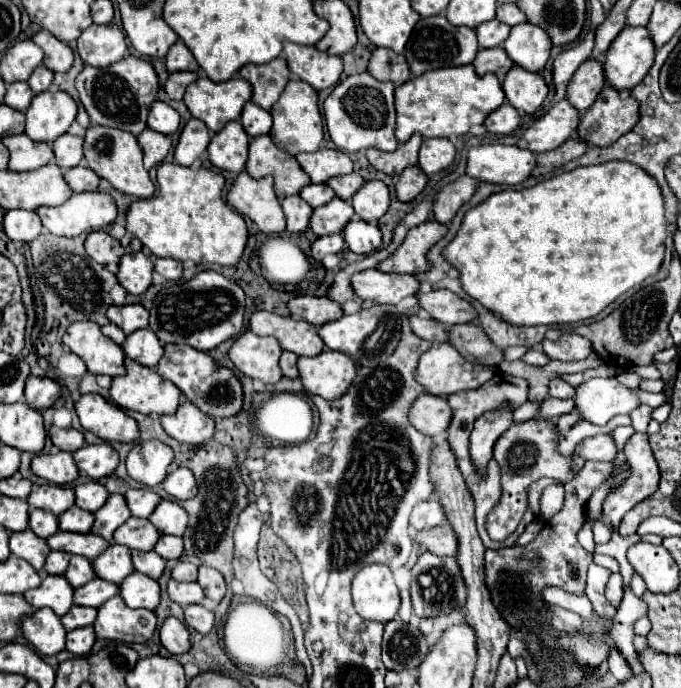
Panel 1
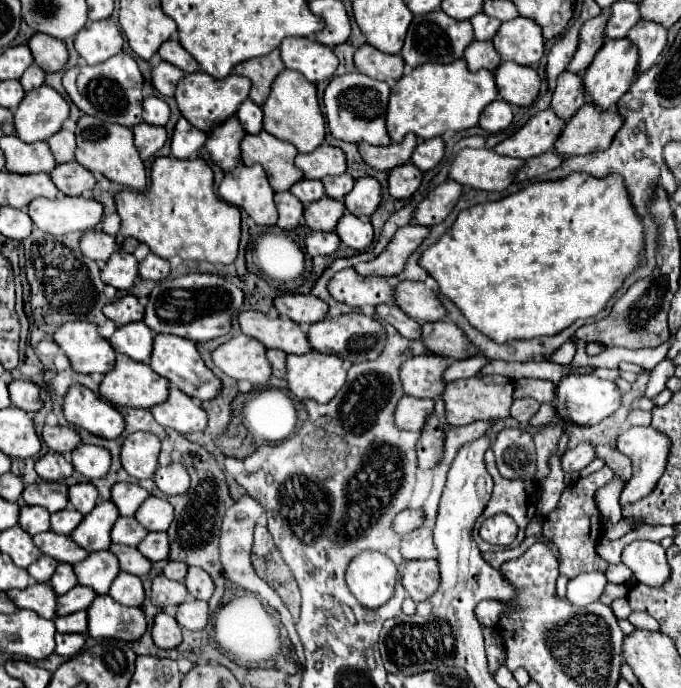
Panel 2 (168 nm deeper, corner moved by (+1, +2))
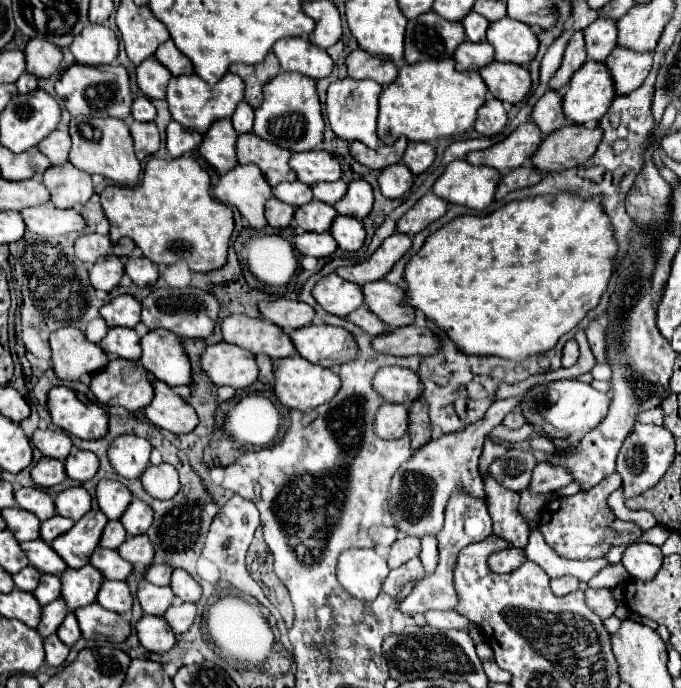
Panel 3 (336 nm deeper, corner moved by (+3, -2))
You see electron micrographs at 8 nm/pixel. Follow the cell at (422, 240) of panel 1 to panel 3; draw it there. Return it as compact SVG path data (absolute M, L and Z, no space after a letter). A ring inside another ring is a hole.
M395 232L377 248L377 252L369 260L355 264L355 266L341 266L335 272L349 282L357 282L359 286L381 280L381 278L385 278L385 274L391 272L395 262L403 254L407 254L407 250L411 248L411 242L413 242L411 236Z

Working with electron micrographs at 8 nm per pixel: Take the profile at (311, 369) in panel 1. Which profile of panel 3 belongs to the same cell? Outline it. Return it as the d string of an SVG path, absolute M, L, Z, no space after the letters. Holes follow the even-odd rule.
M293 354L289 358L281 358L281 360L273 360L273 366L275 366L273 390L279 398L279 402L287 408L295 408L295 410L317 408L321 404L327 404L341 388L341 380L333 370L323 368L319 364L311 364L309 360L305 360L299 354Z

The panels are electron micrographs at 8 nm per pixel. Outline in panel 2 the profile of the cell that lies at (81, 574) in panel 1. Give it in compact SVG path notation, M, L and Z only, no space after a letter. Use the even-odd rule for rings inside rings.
M59 564L55 568L55 574L51 578L51 588L57 596L69 592L73 586L77 586L77 580L75 580L75 572L73 572L73 566L69 564Z

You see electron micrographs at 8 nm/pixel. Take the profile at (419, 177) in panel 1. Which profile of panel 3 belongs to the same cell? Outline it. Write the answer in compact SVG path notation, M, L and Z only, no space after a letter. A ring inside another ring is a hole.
M399 162L397 166L381 170L379 186L385 198L403 198L413 186L413 174L409 172L409 168L405 168L403 162Z

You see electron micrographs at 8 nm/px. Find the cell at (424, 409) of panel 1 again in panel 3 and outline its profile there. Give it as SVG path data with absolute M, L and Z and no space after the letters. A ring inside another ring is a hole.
M383 404L375 418L375 432L381 438L401 438L407 432L409 410L403 404Z

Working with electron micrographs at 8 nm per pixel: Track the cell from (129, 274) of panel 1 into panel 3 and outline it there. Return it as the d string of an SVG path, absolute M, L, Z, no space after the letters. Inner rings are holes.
M103 256L101 260L97 260L97 264L89 270L89 280L97 290L105 290L111 292L113 288L119 286L121 278L125 274L125 266L121 262L121 258L117 256Z

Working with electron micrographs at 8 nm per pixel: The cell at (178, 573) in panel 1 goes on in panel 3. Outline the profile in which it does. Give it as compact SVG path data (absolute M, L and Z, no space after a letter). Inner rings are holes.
M151 564L145 574L145 580L149 580L151 584L157 584L157 586L169 586L171 574L173 574L173 568L163 566L163 564Z

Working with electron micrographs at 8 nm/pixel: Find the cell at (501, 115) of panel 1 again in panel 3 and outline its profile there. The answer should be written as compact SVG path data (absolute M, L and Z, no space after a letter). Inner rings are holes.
M489 98L487 104L483 104L477 112L477 122L475 122L475 130L481 136L495 136L503 130L503 126L507 124L507 112L501 104L501 100Z

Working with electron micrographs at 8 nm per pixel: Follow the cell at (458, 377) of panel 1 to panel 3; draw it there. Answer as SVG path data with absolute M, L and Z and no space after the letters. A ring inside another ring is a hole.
M403 366L381 368L373 378L373 388L377 388L387 402L395 404L411 404L423 396L421 376Z

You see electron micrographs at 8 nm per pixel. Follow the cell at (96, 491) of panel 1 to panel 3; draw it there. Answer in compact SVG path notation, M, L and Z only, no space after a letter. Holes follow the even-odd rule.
M73 486L57 496L55 510L57 510L57 514L67 516L77 522L91 510L91 496L83 486Z

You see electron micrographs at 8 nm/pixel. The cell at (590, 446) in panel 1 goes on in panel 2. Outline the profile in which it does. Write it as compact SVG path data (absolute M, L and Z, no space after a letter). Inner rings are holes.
M583 442L583 444L575 446L575 448L569 448L561 456L561 468L563 468L563 472L581 472L593 458L595 458L593 446Z

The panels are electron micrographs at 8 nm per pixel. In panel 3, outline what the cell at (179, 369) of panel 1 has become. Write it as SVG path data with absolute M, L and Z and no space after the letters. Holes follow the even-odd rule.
M157 330L147 332L141 338L143 356L141 362L157 380L169 386L191 386L193 372L189 364L189 356L183 350L183 344L173 332Z

